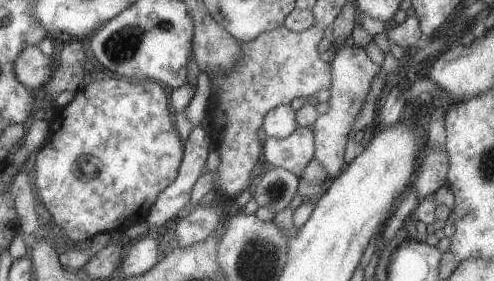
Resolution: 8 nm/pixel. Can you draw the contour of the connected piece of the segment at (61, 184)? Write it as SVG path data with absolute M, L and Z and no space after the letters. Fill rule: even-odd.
M96 77L94 81L80 89L68 105L56 109L55 115L50 121L49 135L44 144L36 151L37 158L35 161L37 193L50 213L53 229L63 232L74 241L86 241L86 239L91 240L92 237L96 237L98 233L122 233L136 223L146 223L161 193L178 179L182 162L185 159L186 141L182 140L178 129L174 127L170 100L167 87L156 80L145 80L138 84L132 84L132 81L118 79L118 77L116 79Z

